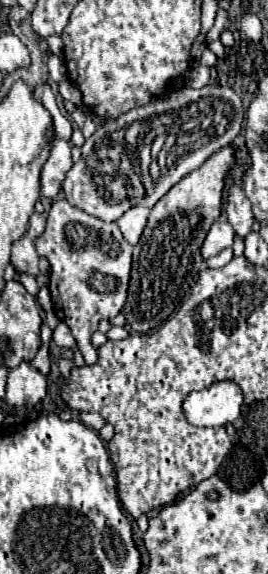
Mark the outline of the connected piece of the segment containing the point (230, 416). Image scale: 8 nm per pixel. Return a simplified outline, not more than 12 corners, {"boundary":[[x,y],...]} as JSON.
{"boundary":[[219,381],[191,391],[189,425],[223,427],[239,417],[243,395]]}

